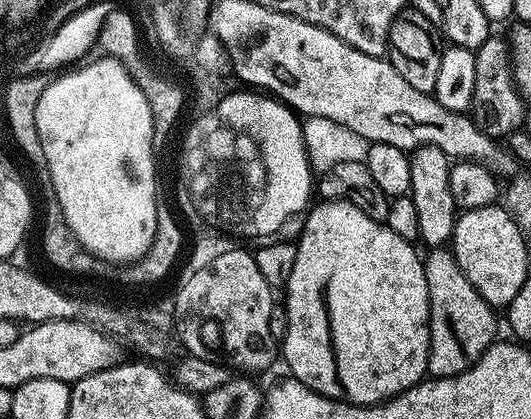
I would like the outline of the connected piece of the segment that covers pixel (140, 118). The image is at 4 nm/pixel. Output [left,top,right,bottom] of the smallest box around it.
[36,55,157,262]

